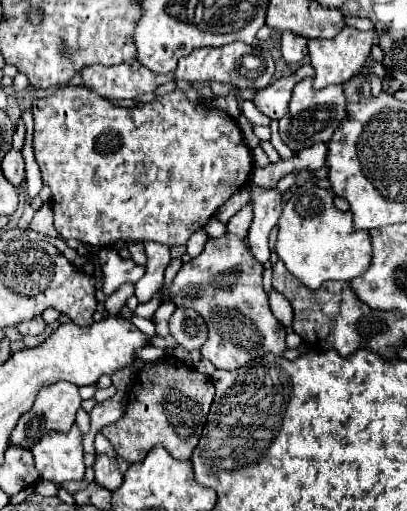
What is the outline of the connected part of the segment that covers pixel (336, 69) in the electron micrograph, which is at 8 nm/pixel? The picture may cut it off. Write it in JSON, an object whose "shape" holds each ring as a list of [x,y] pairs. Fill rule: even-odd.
{"shape":[[[345,27],[333,39],[311,39],[307,43],[307,49],[309,49],[311,65],[315,67],[313,87],[323,89],[323,87],[333,85],[333,83],[349,81],[363,67],[365,59],[371,53],[371,45],[373,45],[373,31],[359,31],[355,27]]]}

